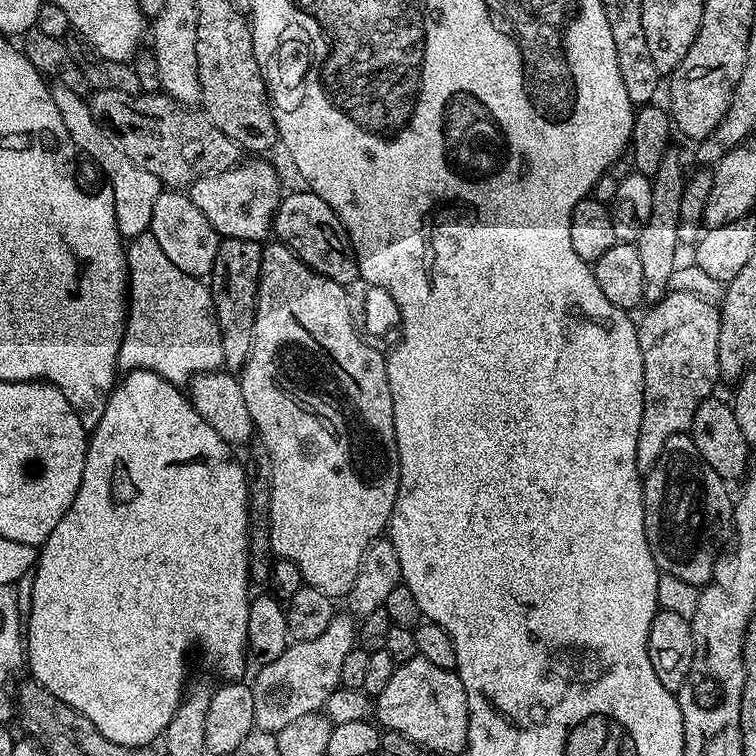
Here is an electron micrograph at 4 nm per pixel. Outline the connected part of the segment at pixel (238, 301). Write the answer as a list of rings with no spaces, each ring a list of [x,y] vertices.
[[[226,236],[221,239],[218,254],[214,257],[210,277],[212,305],[216,311],[216,321],[220,327],[220,337],[222,338],[223,367],[225,371],[235,376],[243,371],[252,345],[263,253],[264,250],[259,240]]]

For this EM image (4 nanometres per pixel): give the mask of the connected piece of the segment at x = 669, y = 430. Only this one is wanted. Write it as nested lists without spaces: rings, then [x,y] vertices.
[[[671,292],[658,303],[647,309],[644,317],[639,317],[636,333],[642,350],[644,367],[644,409],[640,423],[640,441],[636,451],[636,464],[641,473],[648,473],[656,465],[658,454],[666,438],[679,432],[687,433],[694,422],[694,410],[702,401],[713,395],[712,387],[721,379],[718,362],[718,338],[720,337],[721,309],[694,292]]]

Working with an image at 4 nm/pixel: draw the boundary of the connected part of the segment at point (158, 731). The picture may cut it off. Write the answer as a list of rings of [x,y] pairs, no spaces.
[[[133,368],[119,377],[98,426],[91,429],[88,437],[85,469],[77,497],[39,549],[30,576],[32,601],[26,604],[26,668],[32,671],[31,679],[90,718],[110,742],[118,742],[127,748],[142,748],[163,737],[186,691],[184,655],[191,648],[197,648],[205,662],[216,668],[217,674],[224,676],[220,678],[228,682],[243,677],[240,675],[250,661],[248,623],[252,600],[248,596],[248,479],[244,477],[243,463],[239,459],[236,461],[232,453],[235,452],[233,445],[221,438],[218,430],[198,414],[191,399],[180,392],[183,391],[177,385],[145,368]]]

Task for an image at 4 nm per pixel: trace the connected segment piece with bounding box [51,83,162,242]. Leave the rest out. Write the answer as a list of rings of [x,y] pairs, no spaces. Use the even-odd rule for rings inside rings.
[[[53,83],[51,89],[54,106],[58,106],[58,114],[62,114],[62,122],[66,126],[66,134],[70,134],[72,145],[83,155],[85,152],[108,179],[105,181],[114,194],[114,218],[121,237],[130,242],[134,237],[149,231],[150,218],[154,218],[154,202],[158,202],[162,191],[160,180],[154,178],[150,170],[142,170],[142,166],[126,158],[124,151],[104,133],[85,97],[74,94],[74,90],[66,90],[66,86],[57,83]]]

